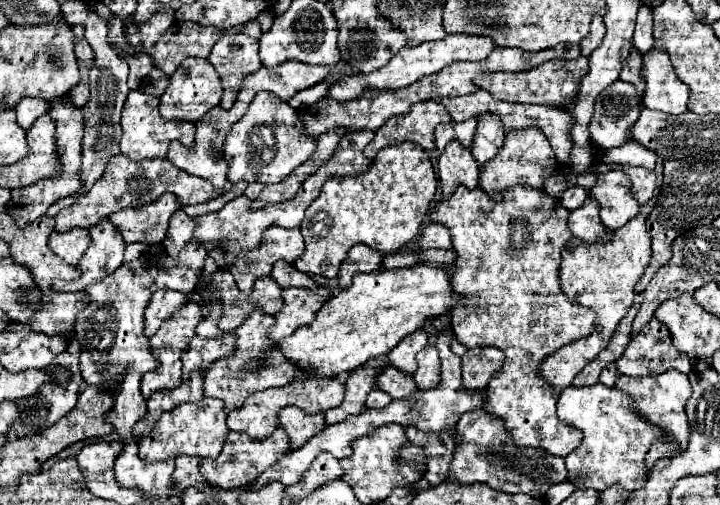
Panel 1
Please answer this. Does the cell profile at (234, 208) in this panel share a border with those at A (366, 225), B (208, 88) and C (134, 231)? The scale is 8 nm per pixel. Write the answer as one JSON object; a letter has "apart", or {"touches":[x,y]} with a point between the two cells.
{"A":{"touches":[314,200]},"B":"apart","C":{"touches":[168,226]}}

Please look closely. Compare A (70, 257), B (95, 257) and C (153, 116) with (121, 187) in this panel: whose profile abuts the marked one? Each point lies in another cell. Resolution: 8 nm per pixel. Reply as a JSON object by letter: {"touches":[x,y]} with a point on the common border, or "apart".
{"A":{"touches":[72,228]},"B":{"touches":[99,223]},"C":{"touches":[142,159]}}

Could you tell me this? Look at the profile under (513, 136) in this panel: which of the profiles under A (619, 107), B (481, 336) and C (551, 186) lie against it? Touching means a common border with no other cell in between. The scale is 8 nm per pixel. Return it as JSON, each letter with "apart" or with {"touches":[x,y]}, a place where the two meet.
{"A":"apart","B":{"touches":[507,188]},"C":{"touches":[549,175]}}

